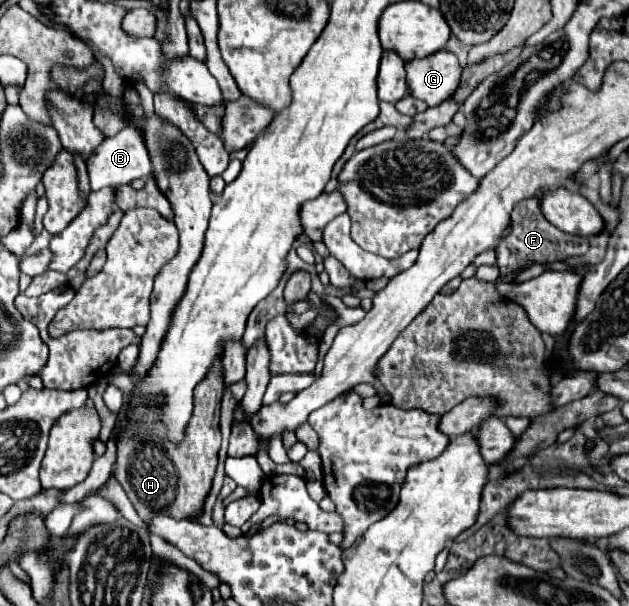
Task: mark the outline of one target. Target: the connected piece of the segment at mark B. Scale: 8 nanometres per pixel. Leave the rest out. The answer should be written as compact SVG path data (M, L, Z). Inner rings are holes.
M121 129L117 135L105 139L97 147L93 157L89 157L87 163L89 163L87 171L91 179L91 191L99 191L103 187L121 187L135 179L147 179L151 175L151 163L149 163L147 149L143 145L139 131L135 129Z

